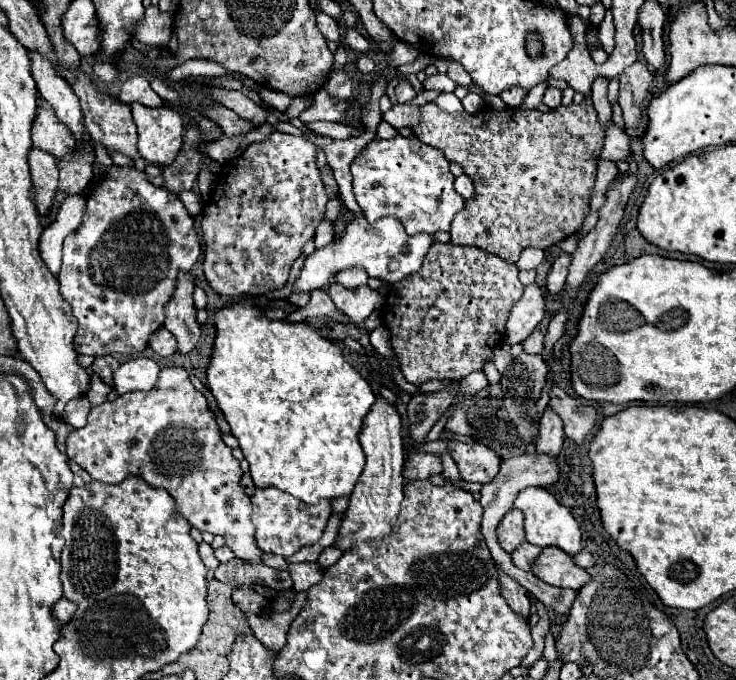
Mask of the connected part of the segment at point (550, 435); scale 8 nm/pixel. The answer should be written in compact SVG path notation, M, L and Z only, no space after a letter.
M545 410L541 422L539 422L539 432L537 440L533 442L533 450L537 454L547 454L547 456L559 456L563 444L563 428L561 428L561 418L555 412Z

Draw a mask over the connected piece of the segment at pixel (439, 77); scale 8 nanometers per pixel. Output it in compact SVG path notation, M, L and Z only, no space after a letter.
M435 74L425 80L425 90L437 90L437 92L453 92L457 84L447 74Z

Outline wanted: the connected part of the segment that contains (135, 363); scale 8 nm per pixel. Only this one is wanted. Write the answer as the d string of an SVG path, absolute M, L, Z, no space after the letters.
M133 358L117 368L113 374L113 390L127 394L135 390L151 390L157 382L159 366L151 358Z

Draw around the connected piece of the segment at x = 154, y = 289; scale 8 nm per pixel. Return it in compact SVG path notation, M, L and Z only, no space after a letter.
M111 166L87 188L87 210L81 226L63 242L63 260L57 272L61 296L71 304L77 318L73 348L79 356L137 354L147 348L147 340L165 322L163 306L175 292L179 272L189 272L201 254L193 216L177 194L153 186L149 176L135 166Z

